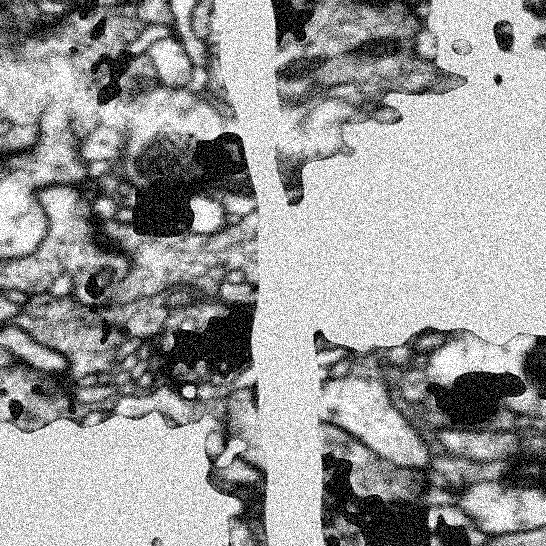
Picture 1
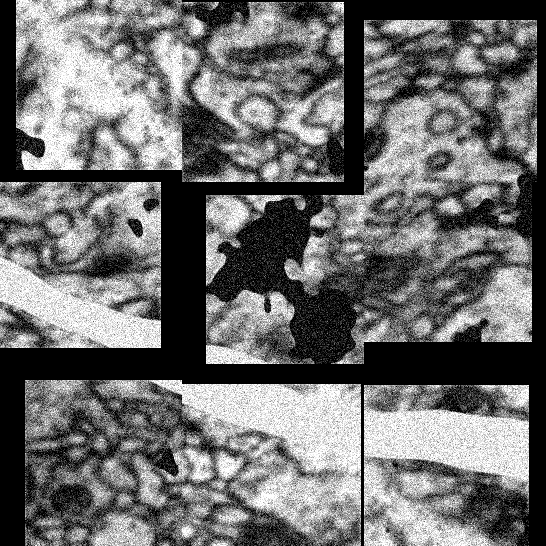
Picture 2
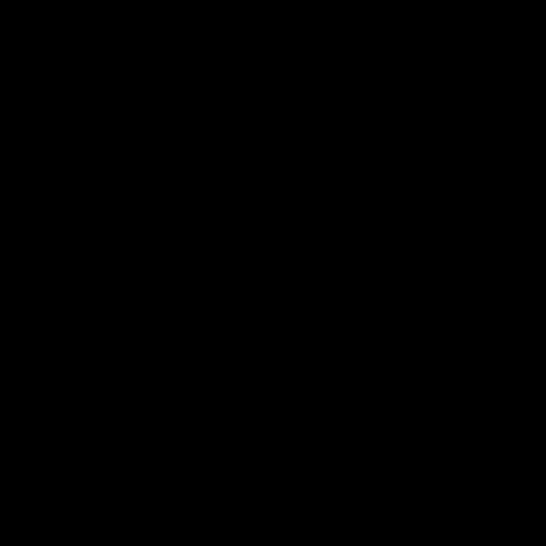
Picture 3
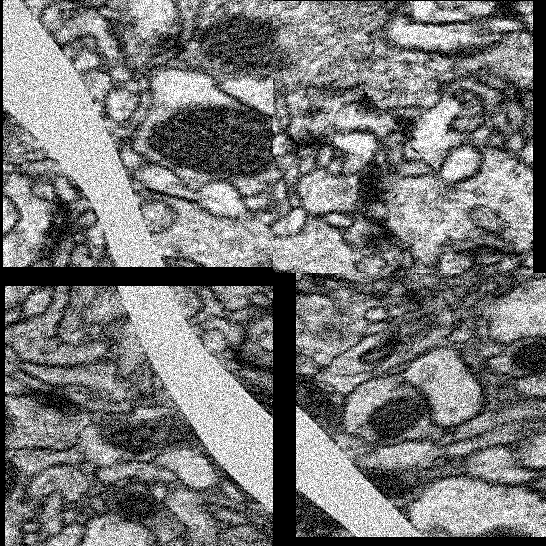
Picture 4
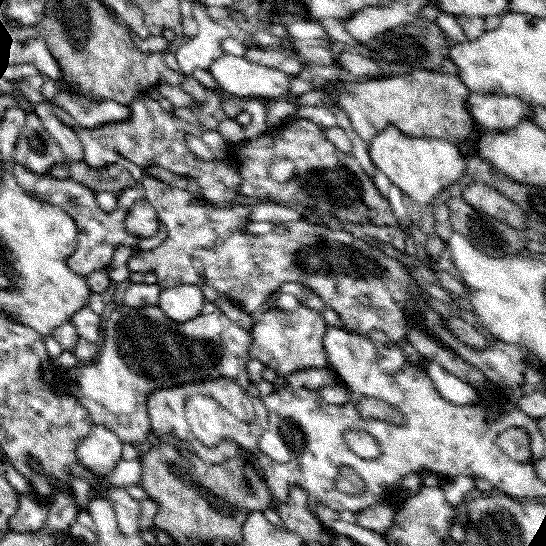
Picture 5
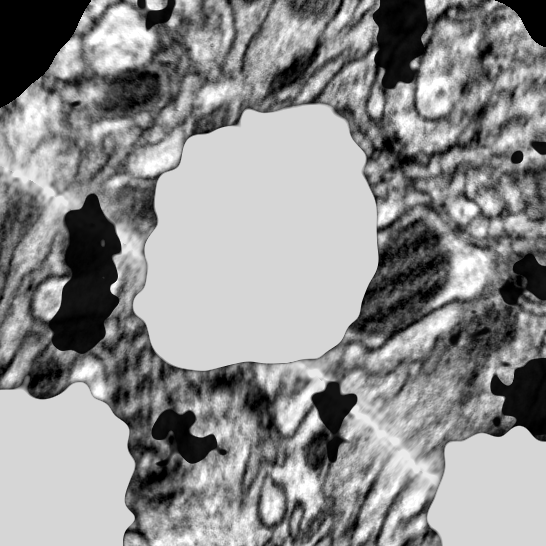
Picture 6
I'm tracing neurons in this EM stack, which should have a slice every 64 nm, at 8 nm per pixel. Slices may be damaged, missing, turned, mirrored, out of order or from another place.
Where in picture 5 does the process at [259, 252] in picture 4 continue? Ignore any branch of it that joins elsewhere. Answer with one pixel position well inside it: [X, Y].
[371, 288]

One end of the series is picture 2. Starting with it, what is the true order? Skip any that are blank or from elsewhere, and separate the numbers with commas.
2, 5, 1, 6, 4

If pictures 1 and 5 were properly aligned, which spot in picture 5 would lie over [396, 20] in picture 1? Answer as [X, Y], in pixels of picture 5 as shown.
[227, 537]

